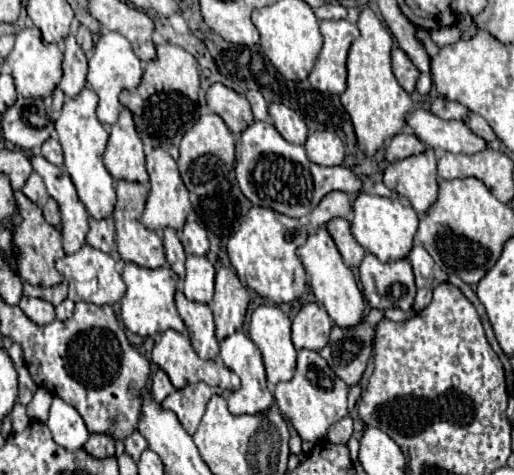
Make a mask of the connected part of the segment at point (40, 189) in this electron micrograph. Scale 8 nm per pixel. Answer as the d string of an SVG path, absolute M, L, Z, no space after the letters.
M33 172L33 174L27 178L27 182L25 182L25 186L21 188L21 192L23 192L31 202L35 202L39 208L43 208L43 206L47 204L47 200L49 200L45 182L43 182L43 178L41 178L37 172Z

